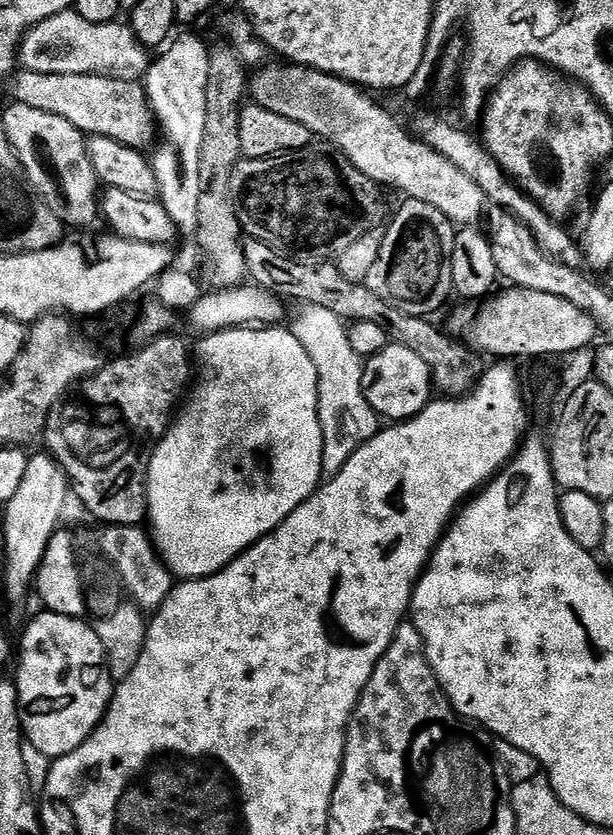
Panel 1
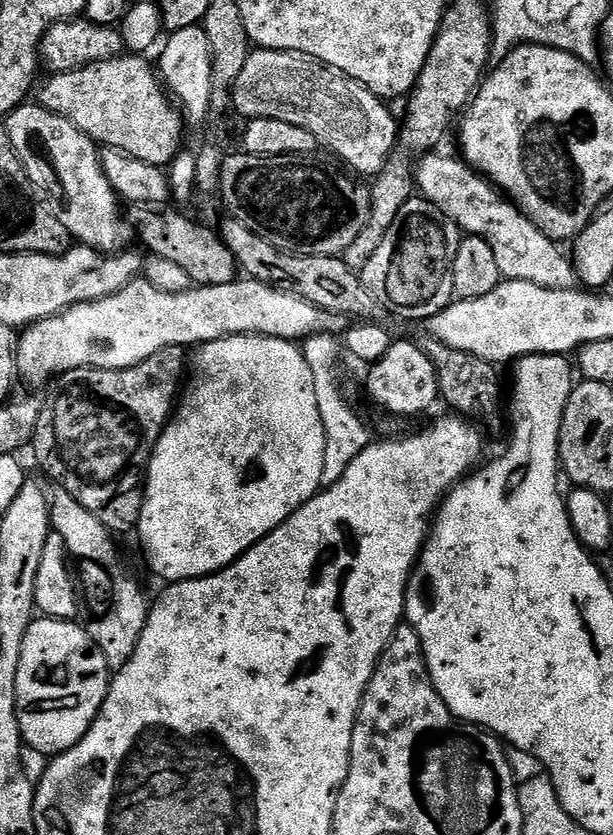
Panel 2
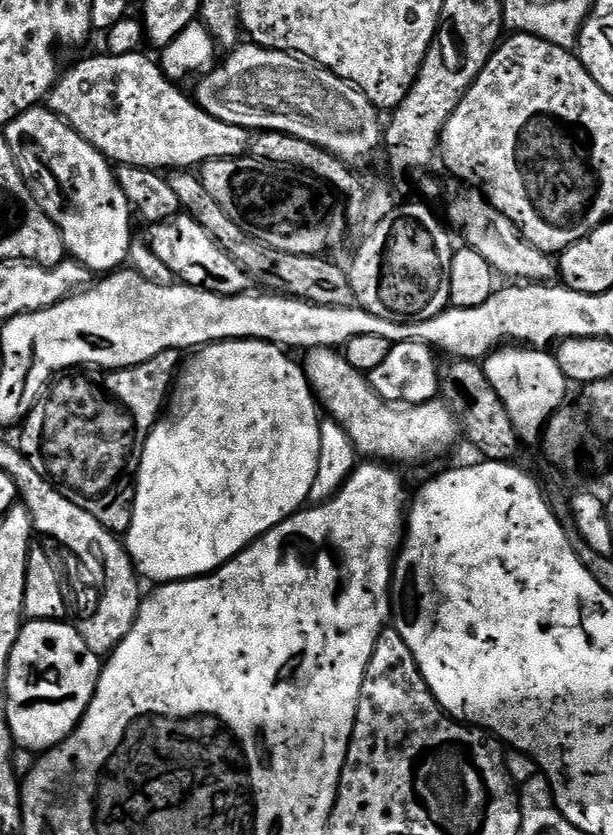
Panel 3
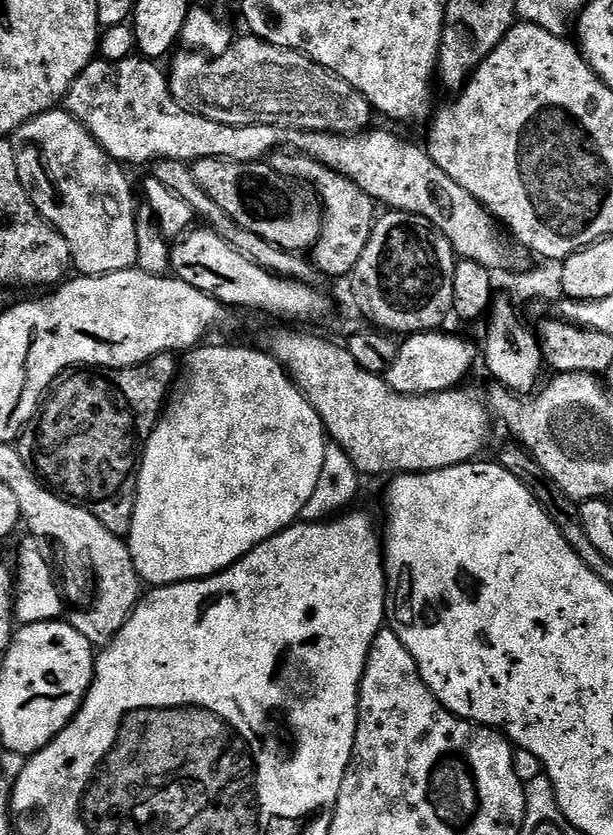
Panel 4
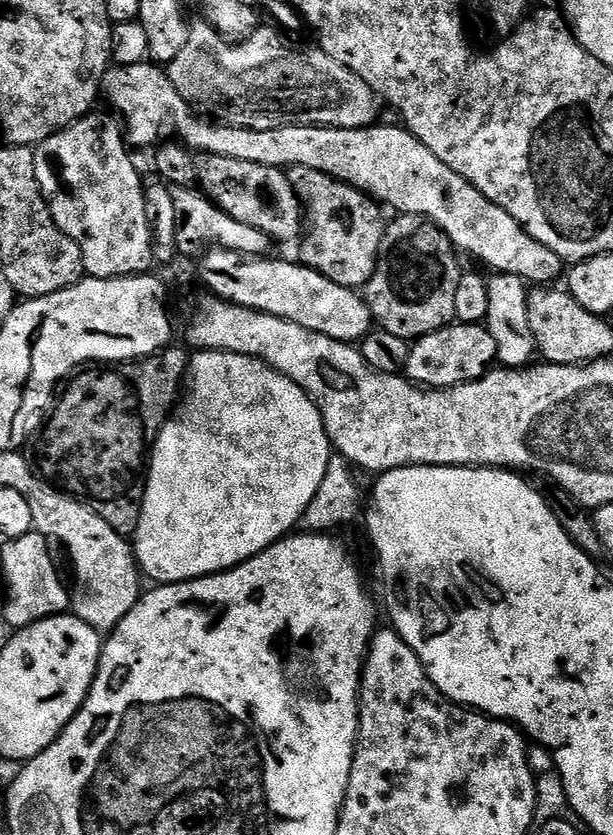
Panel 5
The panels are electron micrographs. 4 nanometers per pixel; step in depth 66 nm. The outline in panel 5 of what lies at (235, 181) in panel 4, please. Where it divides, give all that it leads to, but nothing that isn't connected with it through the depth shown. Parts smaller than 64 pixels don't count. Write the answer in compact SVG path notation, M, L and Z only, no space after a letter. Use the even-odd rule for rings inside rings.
M201 155L196 178L204 195L230 218L262 230L273 241L301 239L306 228L306 209L281 169L258 166L258 162L238 162L238 158Z

